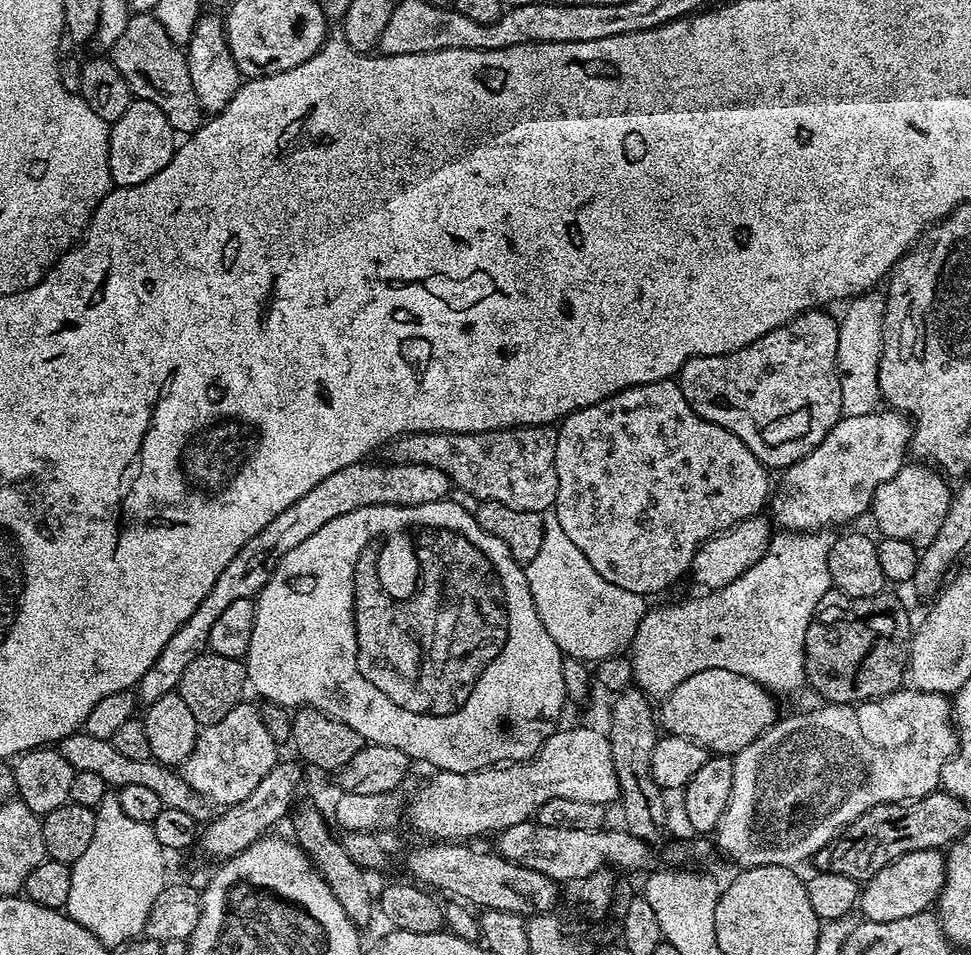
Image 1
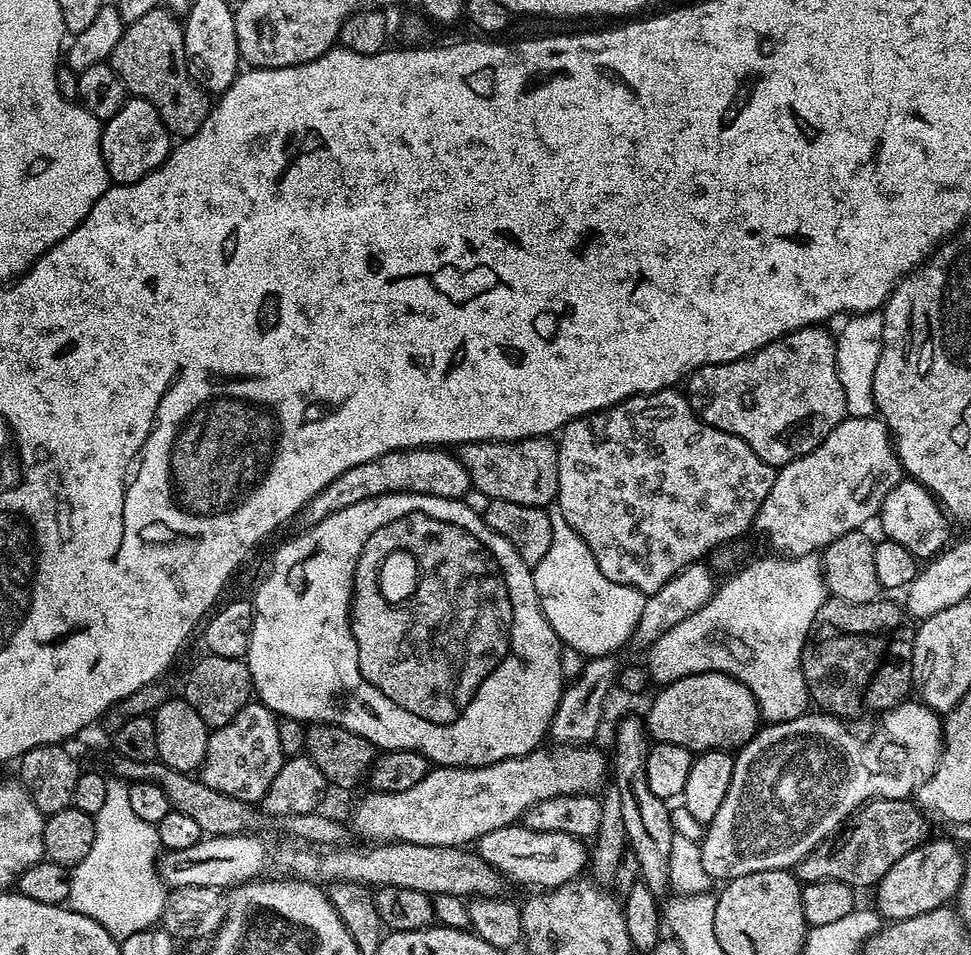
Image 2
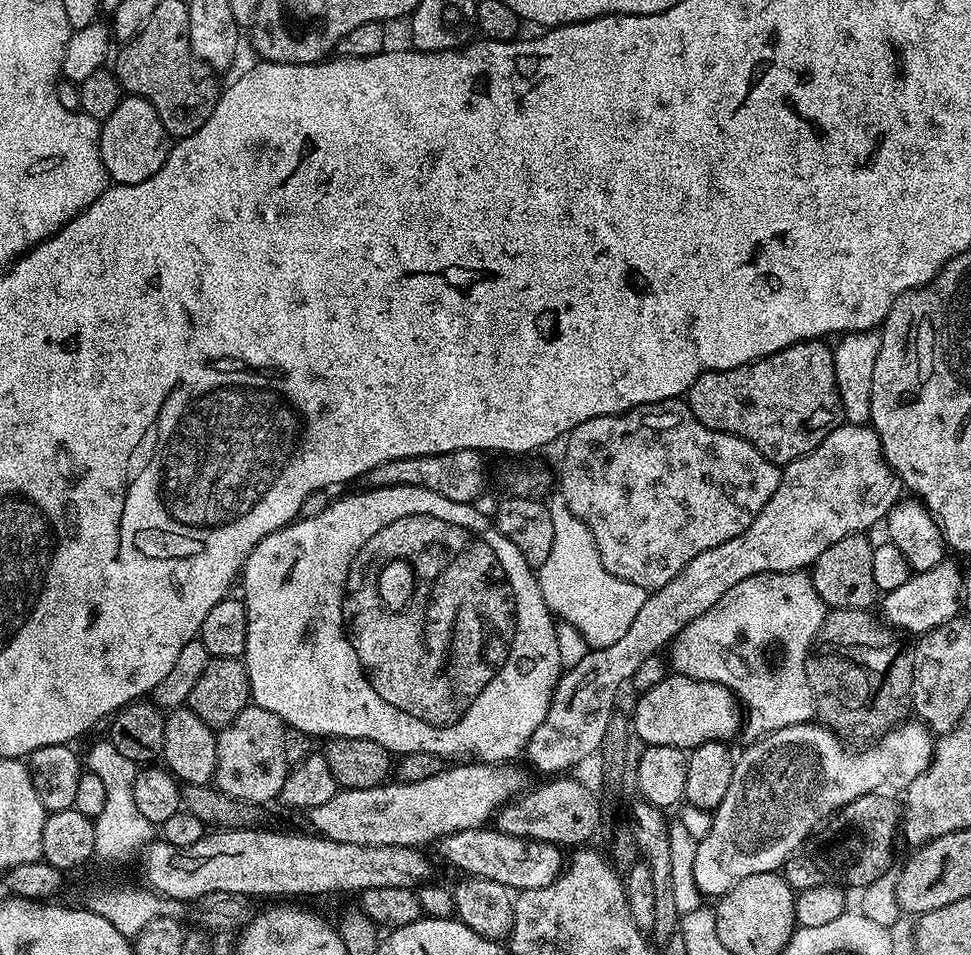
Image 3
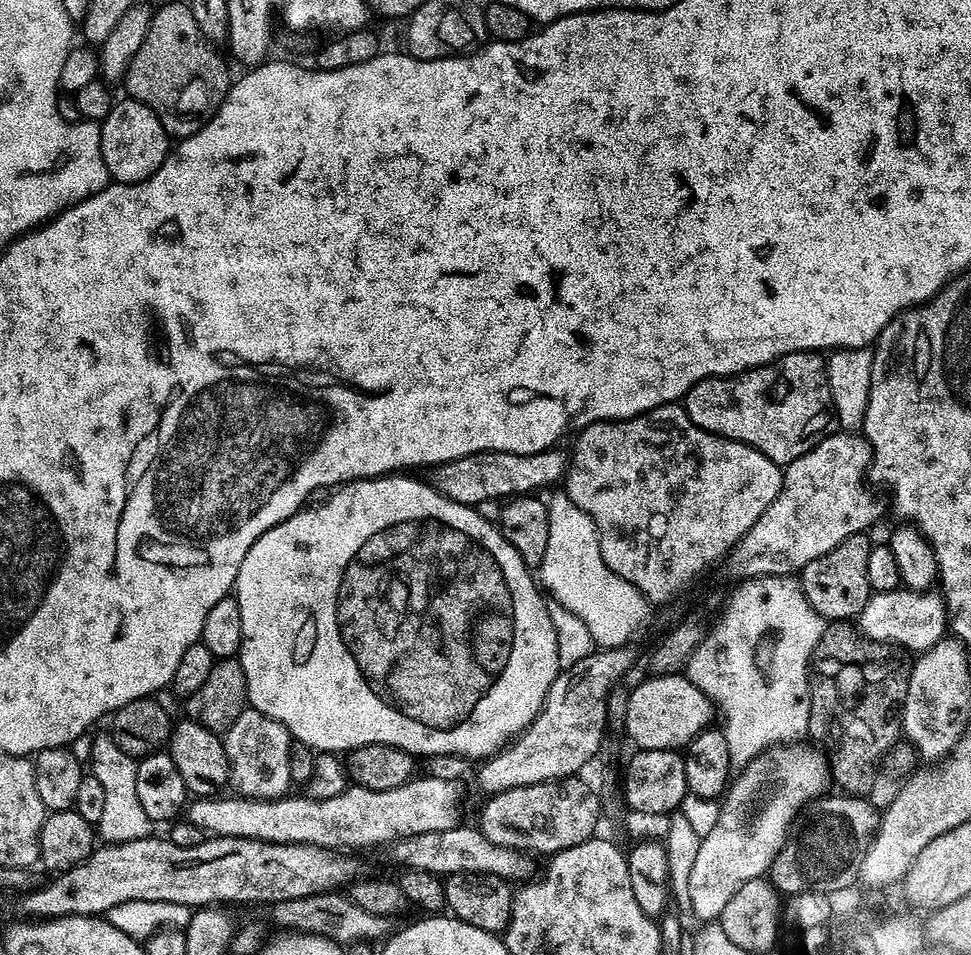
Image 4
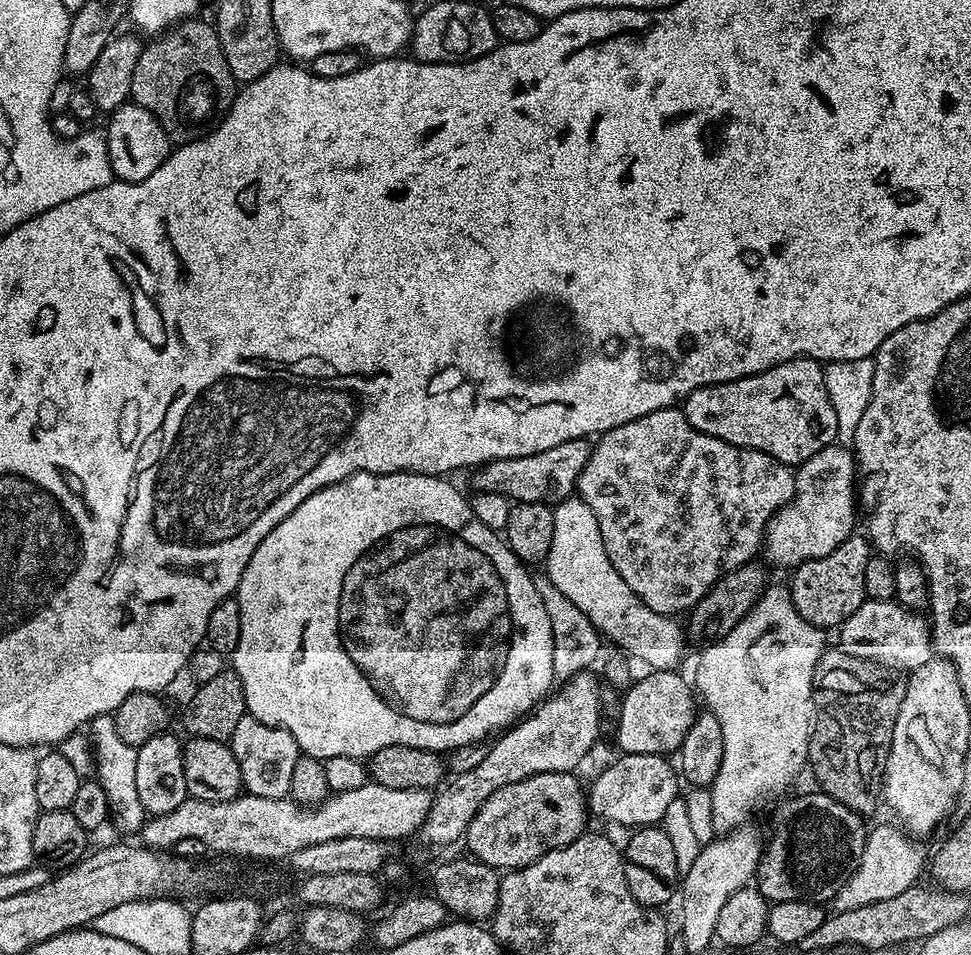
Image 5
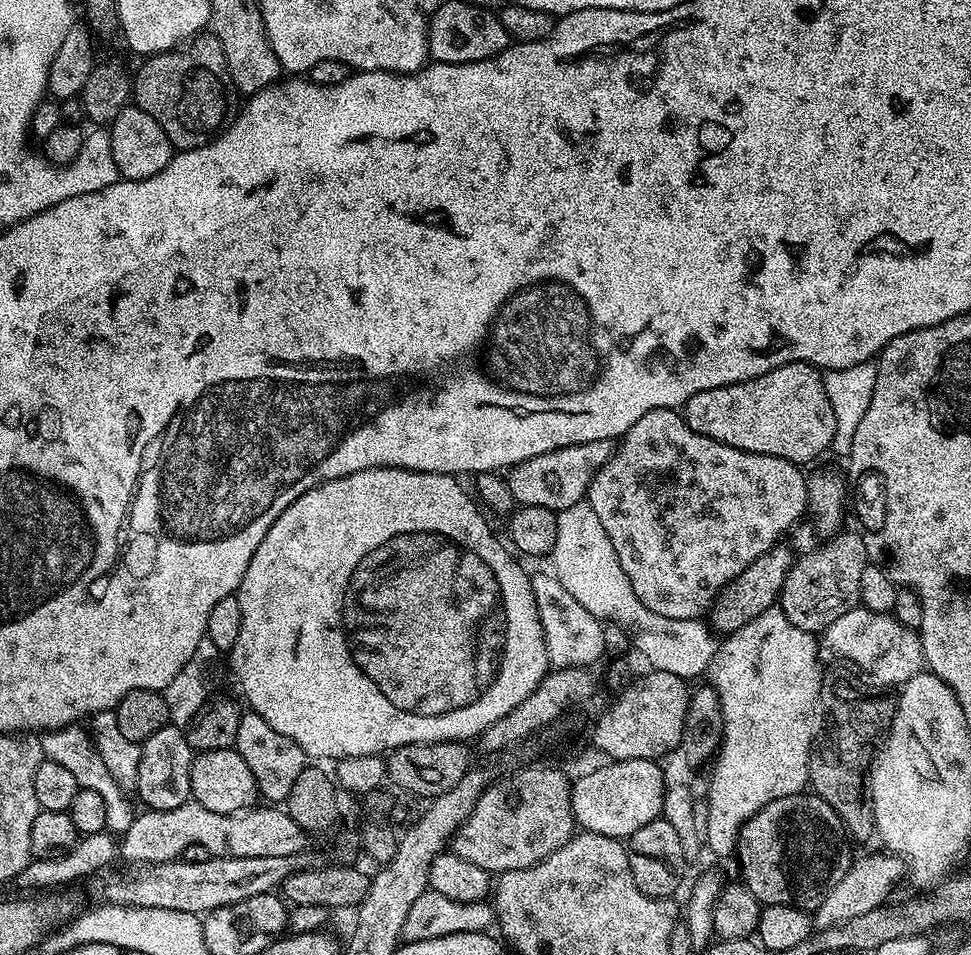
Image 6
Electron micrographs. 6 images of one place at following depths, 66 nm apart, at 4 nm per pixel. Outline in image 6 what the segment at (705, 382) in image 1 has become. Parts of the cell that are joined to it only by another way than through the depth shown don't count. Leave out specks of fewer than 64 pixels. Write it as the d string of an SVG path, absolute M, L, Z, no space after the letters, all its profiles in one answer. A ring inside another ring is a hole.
M810 364L778 366L753 380L702 390L685 402L682 415L690 430L706 438L714 438L714 442L722 442L743 452L786 458L792 464L801 466L824 451L827 453L834 438L834 409L830 407L830 398L826 398L824 378Z

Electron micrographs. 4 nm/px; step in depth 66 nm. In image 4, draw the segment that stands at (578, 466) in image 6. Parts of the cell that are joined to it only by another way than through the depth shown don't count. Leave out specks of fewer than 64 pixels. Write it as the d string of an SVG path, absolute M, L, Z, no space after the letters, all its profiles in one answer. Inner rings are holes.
M559 447L547 448L538 454L510 454L509 452L480 452L476 456L467 456L437 464L430 472L430 483L454 502L473 506L484 506L487 500L503 501L505 498L536 494L539 488L551 489L563 481L570 463L569 457L560 453Z

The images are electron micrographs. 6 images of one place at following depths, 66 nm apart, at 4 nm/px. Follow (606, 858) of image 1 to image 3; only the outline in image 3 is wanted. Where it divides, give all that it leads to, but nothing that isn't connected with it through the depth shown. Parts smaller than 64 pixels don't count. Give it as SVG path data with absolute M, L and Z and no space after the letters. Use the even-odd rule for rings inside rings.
M495 826L471 828L449 836L441 836L438 847L441 858L450 867L457 868L465 877L492 879L506 889L520 892L550 886L550 882L560 877L566 864L565 853L560 853L563 851L557 845L511 836Z

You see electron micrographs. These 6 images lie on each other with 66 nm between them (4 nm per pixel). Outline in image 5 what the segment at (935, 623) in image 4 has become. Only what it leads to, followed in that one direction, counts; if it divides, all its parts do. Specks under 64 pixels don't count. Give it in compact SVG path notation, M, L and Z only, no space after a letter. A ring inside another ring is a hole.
M865 599L864 604L858 606L858 610L854 610L854 614L847 616L843 624L839 625L839 632L838 648L841 653L856 656L882 668L911 670L934 656L929 621L921 613L903 608L895 599Z

